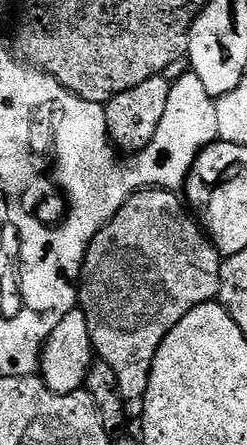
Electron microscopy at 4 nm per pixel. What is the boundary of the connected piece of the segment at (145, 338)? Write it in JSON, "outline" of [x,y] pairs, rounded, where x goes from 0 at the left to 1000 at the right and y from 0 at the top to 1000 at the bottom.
{"outline":[[[555,427],[494,458],[462,494],[381,530],[340,578],[340,600],[324,604],[316,694],[348,710],[385,802],[445,818],[478,854],[506,942],[579,942],[615,811],[704,728],[721,728],[753,701],[887,672],[895,587],[899,575],[802,506],[733,438],[692,427]]]}

